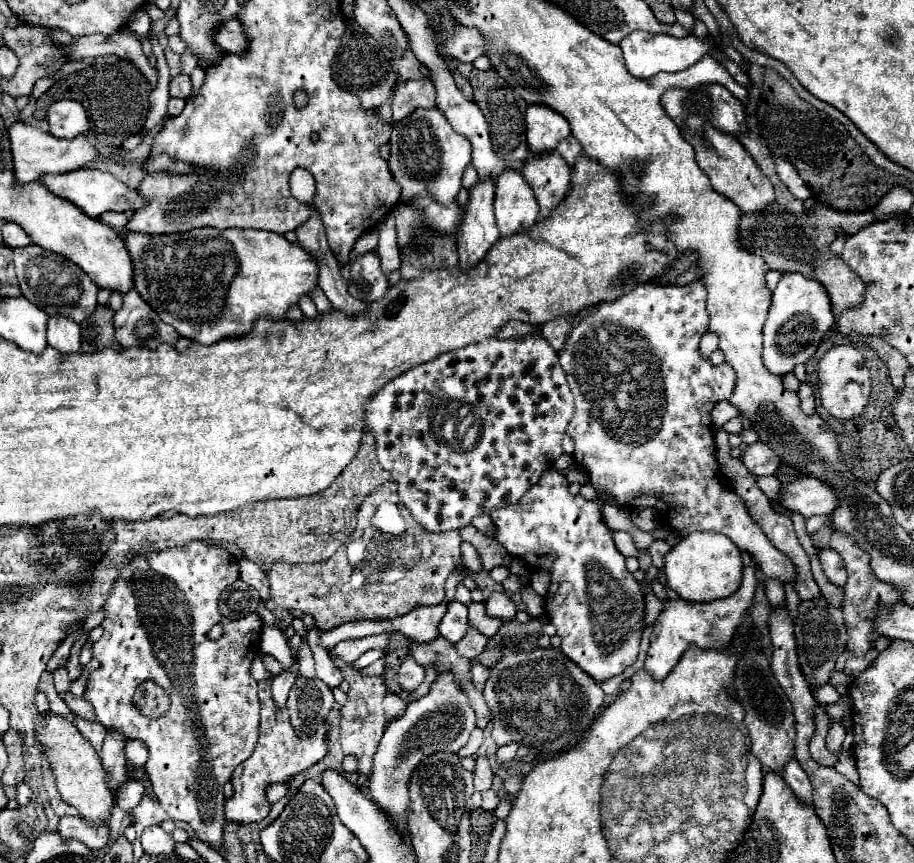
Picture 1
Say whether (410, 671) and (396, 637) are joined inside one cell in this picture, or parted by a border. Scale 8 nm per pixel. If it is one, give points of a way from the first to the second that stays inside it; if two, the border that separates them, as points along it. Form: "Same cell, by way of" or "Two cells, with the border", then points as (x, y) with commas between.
Two cells, with the border (401, 690), (397, 678), (398, 669), (403, 665), (405, 658), (407, 658), (407, 656), (409, 655)

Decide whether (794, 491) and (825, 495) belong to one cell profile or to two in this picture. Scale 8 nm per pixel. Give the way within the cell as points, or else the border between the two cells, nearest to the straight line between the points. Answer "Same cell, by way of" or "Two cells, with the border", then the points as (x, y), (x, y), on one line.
Same cell, by way of (809, 495)

